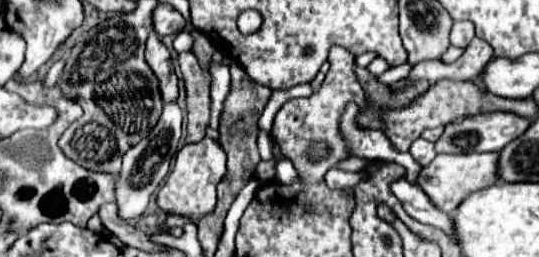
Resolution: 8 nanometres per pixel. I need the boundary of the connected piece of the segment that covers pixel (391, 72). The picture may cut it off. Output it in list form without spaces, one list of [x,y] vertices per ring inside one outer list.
[[[409,63],[403,65],[403,67],[397,67],[397,69],[387,69],[383,75],[377,77],[377,81],[383,83],[383,85],[391,85],[391,83],[395,83],[395,81],[399,81],[399,79],[405,79],[405,75],[409,73],[409,69],[411,69]]]

